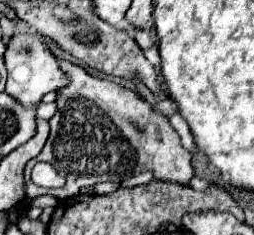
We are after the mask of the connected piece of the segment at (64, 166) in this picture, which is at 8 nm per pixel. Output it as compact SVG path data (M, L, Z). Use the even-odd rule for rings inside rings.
M57 60L69 84L57 90L57 112L49 120L51 134L39 156L27 162L25 184L27 196L51 194L61 200L79 194L81 188L93 186L97 182L123 182L133 174L151 170L155 180L189 184L195 170L191 166L191 152L187 152L179 140L179 134L171 128L165 116L155 114L155 110L141 100L133 90L119 86L107 78L97 78L85 68L69 62ZM137 128L143 128L139 132ZM37 162L49 162L59 174L65 176L63 188L41 188L31 180L31 172Z

